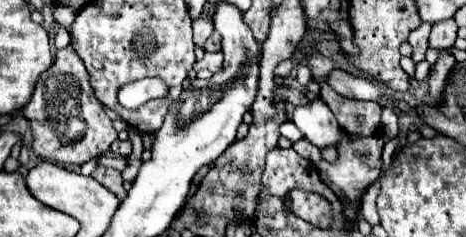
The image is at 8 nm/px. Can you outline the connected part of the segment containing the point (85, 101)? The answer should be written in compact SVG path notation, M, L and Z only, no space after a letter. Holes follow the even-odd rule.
M71 45L57 51L55 63L39 77L31 103L21 109L19 115L25 115L31 121L33 153L39 159L55 161L57 165L81 167L89 159L109 151L111 143L117 139L117 131L113 129L111 119L105 115L101 103L93 95L87 69L75 51L71 51ZM67 123L71 125L71 131L63 133L61 129Z

